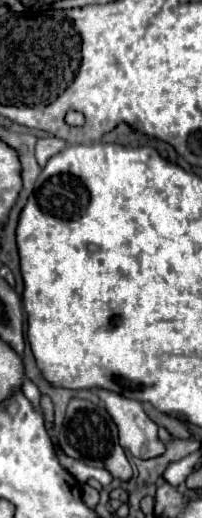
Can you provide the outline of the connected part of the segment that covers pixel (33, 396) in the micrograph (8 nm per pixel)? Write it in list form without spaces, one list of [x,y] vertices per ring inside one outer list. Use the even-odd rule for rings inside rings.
[[[23,375],[23,385],[21,385],[21,389],[23,389],[23,393],[25,393],[25,397],[39,409],[39,397],[41,397],[41,393],[39,393],[39,389],[37,389],[37,385],[33,383],[33,381],[29,381],[25,375]]]

